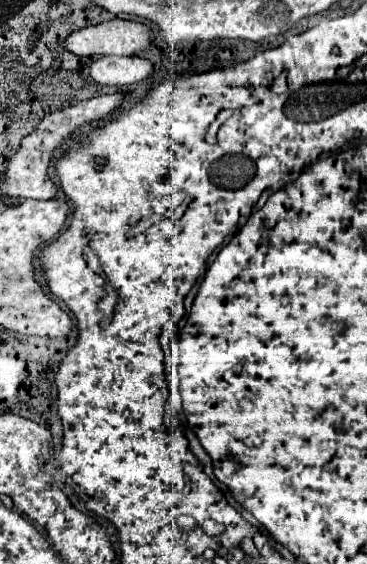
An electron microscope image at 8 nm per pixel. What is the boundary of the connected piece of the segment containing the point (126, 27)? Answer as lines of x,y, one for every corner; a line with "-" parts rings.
108,20
96,26
74,30
64,46
78,56
134,56
150,46
150,28
132,20

